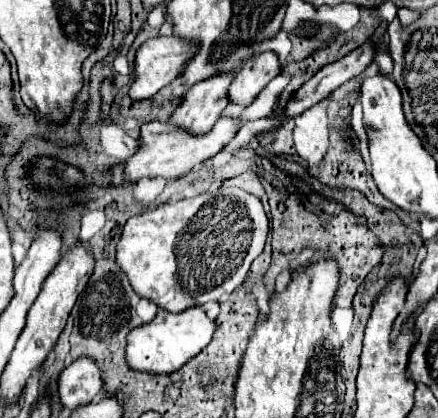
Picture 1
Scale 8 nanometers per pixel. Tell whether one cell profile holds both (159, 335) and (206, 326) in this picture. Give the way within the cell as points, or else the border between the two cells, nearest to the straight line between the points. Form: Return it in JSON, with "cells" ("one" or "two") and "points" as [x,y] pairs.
{"cells":"one","points":[[183,338]]}

